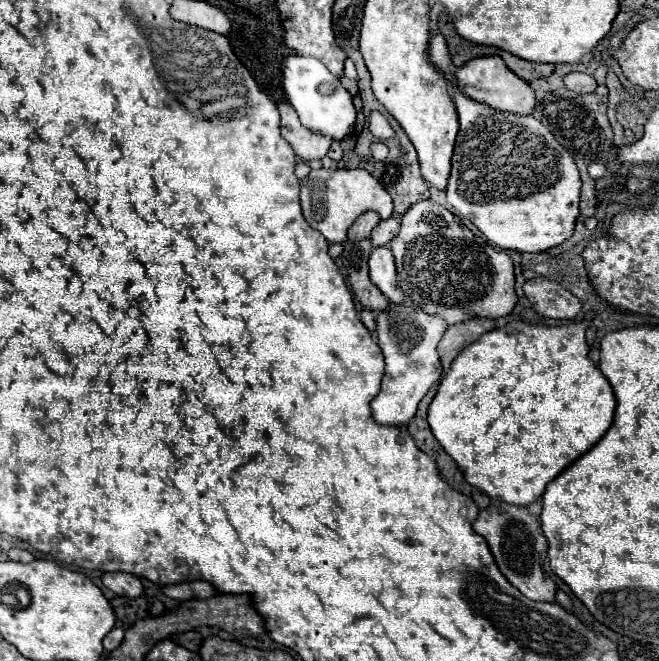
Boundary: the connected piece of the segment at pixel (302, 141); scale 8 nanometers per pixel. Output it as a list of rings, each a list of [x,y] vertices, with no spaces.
[[[278,103],[278,111],[282,117],[282,121],[280,121],[282,137],[290,143],[290,147],[296,151],[298,157],[302,157],[304,161],[312,161],[312,159],[322,159],[328,153],[332,137],[306,129],[300,123],[300,119],[290,103]]]

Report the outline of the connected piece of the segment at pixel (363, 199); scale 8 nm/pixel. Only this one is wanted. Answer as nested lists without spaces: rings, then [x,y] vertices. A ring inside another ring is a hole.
[[[316,169],[300,181],[300,203],[304,219],[312,229],[322,233],[328,243],[344,243],[348,227],[364,211],[376,211],[388,219],[394,211],[388,191],[366,169]]]

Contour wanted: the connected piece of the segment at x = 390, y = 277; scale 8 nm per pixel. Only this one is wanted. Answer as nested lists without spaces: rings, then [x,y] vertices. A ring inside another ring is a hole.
[[[376,247],[370,255],[370,279],[390,299],[390,303],[402,301],[404,291],[396,281],[396,265],[390,247]]]

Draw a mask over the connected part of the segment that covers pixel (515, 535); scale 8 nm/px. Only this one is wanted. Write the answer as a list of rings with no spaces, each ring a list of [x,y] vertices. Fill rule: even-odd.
[[[496,501],[478,513],[476,521],[472,523],[472,529],[488,541],[496,565],[522,595],[534,601],[554,601],[556,583],[544,575],[542,565],[538,561],[542,559],[542,553],[546,553],[548,547],[538,517],[530,515],[526,507],[516,507],[504,501]]]

